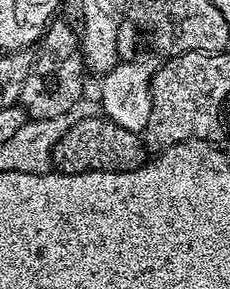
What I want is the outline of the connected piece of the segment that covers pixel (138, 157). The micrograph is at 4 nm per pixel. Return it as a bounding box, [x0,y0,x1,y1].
[53,114,149,174]

